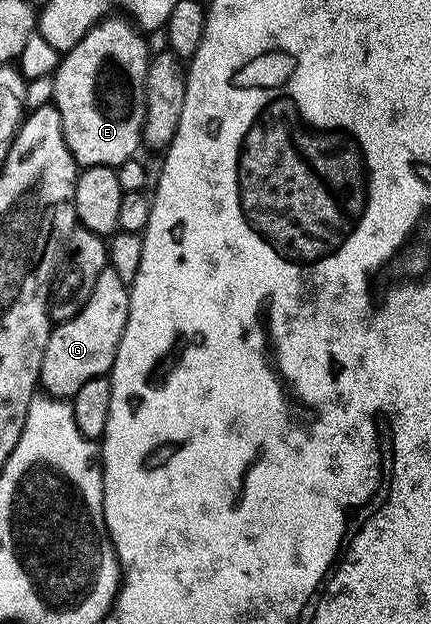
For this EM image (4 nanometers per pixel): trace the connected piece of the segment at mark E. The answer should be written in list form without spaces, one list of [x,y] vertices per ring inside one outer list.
[[[106,16],[101,19],[100,22],[97,23],[96,26],[92,26],[90,30],[83,36],[83,40],[79,40],[79,44],[75,44],[75,48],[71,48],[70,50],[64,51],[63,57],[58,61],[57,70],[54,74],[51,75],[53,80],[53,100],[52,105],[57,107],[57,111],[59,112],[59,116],[63,120],[63,136],[67,140],[67,144],[69,145],[69,151],[73,153],[73,158],[77,161],[78,167],[84,168],[87,166],[111,166],[111,167],[119,167],[123,163],[125,163],[129,158],[134,157],[138,152],[137,149],[142,149],[143,139],[141,133],[143,132],[143,128],[145,127],[145,85],[147,84],[147,68],[149,67],[149,60],[151,57],[151,49],[149,50],[149,46],[145,43],[146,35],[142,33],[140,29],[128,17],[120,16],[121,18],[113,18],[114,16]]]

